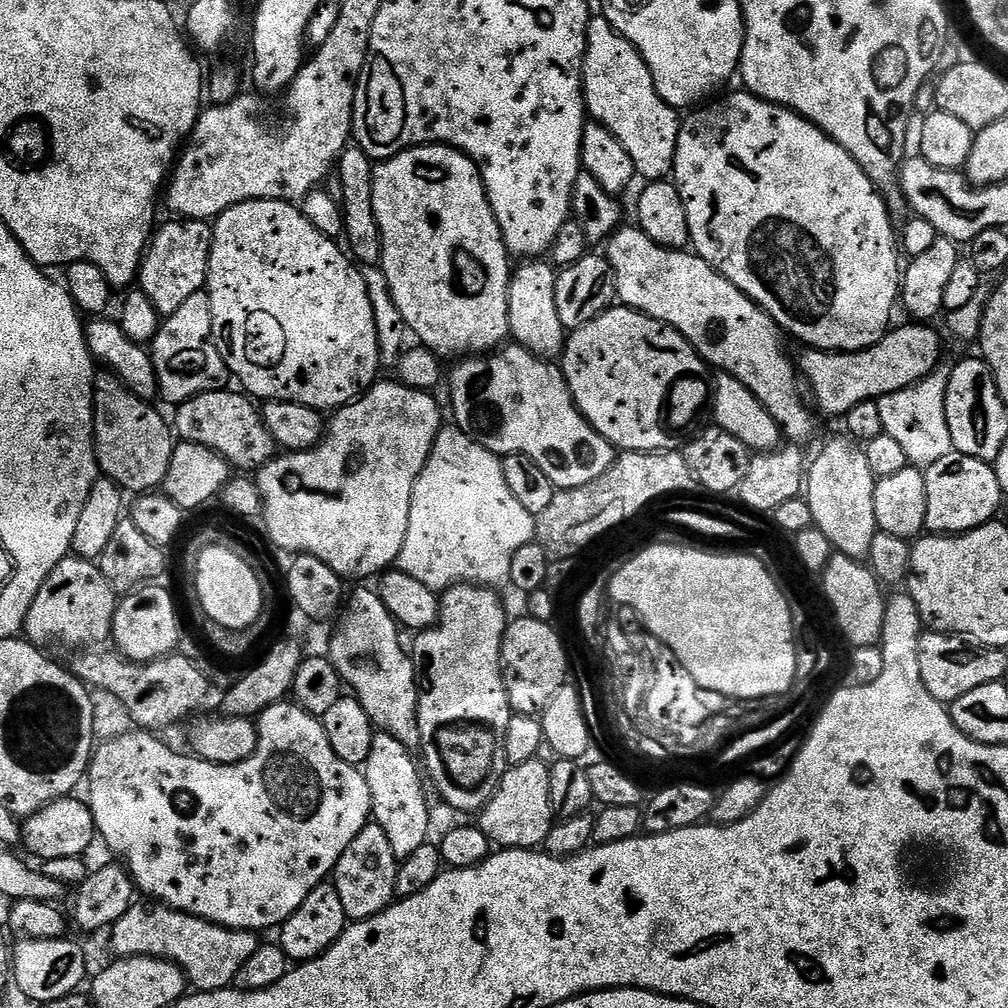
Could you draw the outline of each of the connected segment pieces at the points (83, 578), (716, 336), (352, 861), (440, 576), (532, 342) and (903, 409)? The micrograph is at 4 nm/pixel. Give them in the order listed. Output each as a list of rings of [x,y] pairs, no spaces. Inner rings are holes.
[[[69,554],[50,570],[50,578],[42,582],[42,590],[38,590],[38,598],[34,598],[24,619],[24,632],[37,646],[53,640],[71,650],[88,650],[103,645],[100,643],[111,637],[117,603],[118,593],[106,582],[99,563]]]
[[[638,226],[631,227],[617,228],[614,235],[606,241],[606,259],[614,270],[619,303],[681,332],[691,342],[692,349],[704,359],[705,364],[713,369],[720,368],[716,370],[725,376],[738,378],[738,382],[742,382],[742,386],[746,386],[746,390],[750,390],[750,394],[754,394],[754,398],[758,398],[758,402],[762,402],[762,406],[770,410],[770,418],[778,422],[781,433],[787,439],[788,436],[792,439],[789,441],[804,442],[800,440],[806,439],[812,432],[813,409],[808,409],[803,404],[798,368],[794,360],[788,357],[788,352],[780,341],[782,332],[778,325],[746,293],[738,290],[738,286],[731,284],[721,272],[711,268],[695,251],[664,248],[661,244],[654,243]]]
[[[374,822],[368,823],[346,846],[342,858],[338,858],[334,873],[334,883],[338,890],[338,898],[342,898],[342,910],[346,910],[349,921],[368,920],[383,912],[389,904],[397,899],[396,870],[398,861],[382,826]]]
[[[455,425],[441,427],[430,458],[415,480],[406,537],[395,563],[397,571],[409,574],[435,592],[447,591],[453,584],[461,583],[502,588],[510,582],[511,559],[515,551],[533,543],[535,536],[536,517],[511,493],[502,471],[501,457],[486,450]]]
[[[532,258],[520,269],[511,273],[508,282],[508,330],[511,339],[530,350],[535,356],[556,358],[563,353],[566,329],[558,318],[558,306],[554,306],[554,286],[557,269],[540,258]]]
[[[941,362],[931,374],[917,384],[906,386],[894,394],[886,394],[876,401],[882,417],[884,435],[895,438],[906,453],[909,465],[927,470],[954,451],[950,426],[946,426],[946,390],[952,377],[952,364]]]

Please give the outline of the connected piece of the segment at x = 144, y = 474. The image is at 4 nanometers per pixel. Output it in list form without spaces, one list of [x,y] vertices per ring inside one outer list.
[[[97,375],[94,390],[96,466],[128,494],[148,494],[159,489],[166,470],[170,470],[174,432],[169,421],[167,424],[152,407],[149,401],[135,396],[117,376]]]

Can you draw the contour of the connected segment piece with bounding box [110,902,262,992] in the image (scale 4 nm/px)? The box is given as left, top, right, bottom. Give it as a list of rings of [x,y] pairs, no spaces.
[[[133,902],[130,910],[126,910],[126,914],[122,914],[122,918],[112,925],[110,935],[115,955],[120,958],[153,956],[159,960],[169,960],[182,969],[185,981],[191,987],[193,984],[196,992],[217,992],[235,985],[242,962],[251,958],[254,950],[261,946],[262,940],[257,933],[223,928],[159,902],[144,903],[148,904]]]

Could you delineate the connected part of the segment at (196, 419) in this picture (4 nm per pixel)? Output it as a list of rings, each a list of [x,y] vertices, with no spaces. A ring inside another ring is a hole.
[[[232,391],[198,394],[179,405],[175,409],[175,435],[185,444],[197,444],[212,449],[223,460],[227,460],[233,469],[259,470],[277,455],[278,445],[272,440],[270,430],[266,430],[261,409],[247,395]]]

